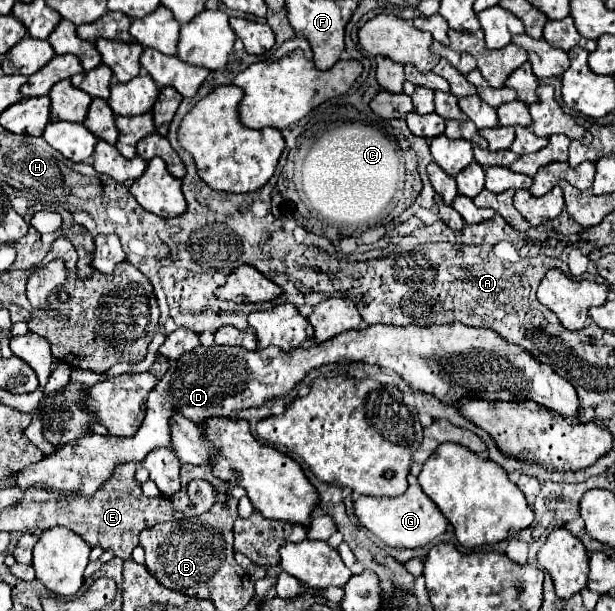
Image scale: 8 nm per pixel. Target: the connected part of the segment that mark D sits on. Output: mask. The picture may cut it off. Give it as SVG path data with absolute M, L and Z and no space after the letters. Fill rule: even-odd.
M370 324L364 330L350 330L342 332L322 344L314 344L310 348L296 348L290 352L284 352L276 346L264 348L264 350L246 350L242 346L196 346L192 352L182 354L178 360L174 360L168 368L168 372L158 380L154 390L148 394L146 402L146 418L138 432L132 438L116 438L116 436L84 436L82 440L76 440L74 444L66 444L60 450L56 450L50 456L44 456L38 464L30 464L22 468L16 474L16 486L20 490L28 488L44 488L54 490L62 494L82 494L92 496L114 472L114 466L124 462L142 462L148 452L154 448L168 448L170 446L170 412L180 412L194 424L202 426L208 418L230 418L232 412L262 406L266 400L288 394L312 368L320 368L322 364L332 362L366 362L376 364L380 368L392 368L396 374L400 374L414 390L428 392L436 396L444 404L458 406L462 398L480 398L480 400L504 400L504 402L524 402L534 400L542 404L544 408L558 412L560 416L574 420L578 416L578 396L574 386L568 380L562 380L548 364L536 362L524 348L518 348L516 344L506 342L502 336L498 336L494 330L484 328L470 328L464 324L442 324L442 326L386 326L386 324Z

